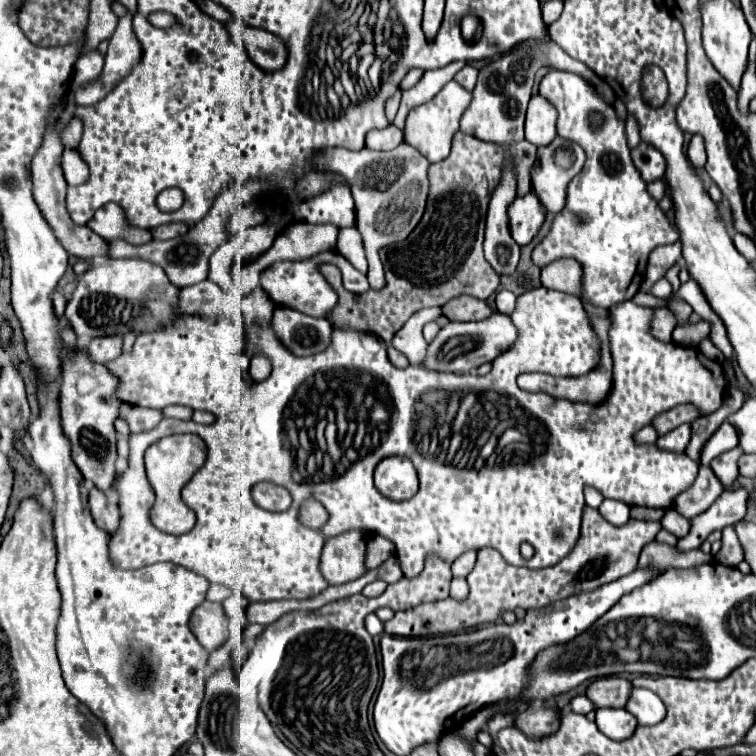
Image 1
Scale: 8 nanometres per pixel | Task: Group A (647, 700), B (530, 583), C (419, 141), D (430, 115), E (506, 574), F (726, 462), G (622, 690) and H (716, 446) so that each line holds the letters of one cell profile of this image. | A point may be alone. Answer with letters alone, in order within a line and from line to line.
A
B E
C D
F
G
H

